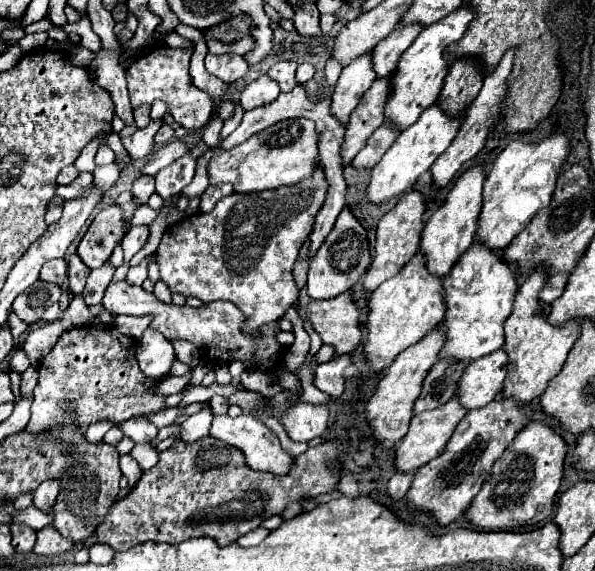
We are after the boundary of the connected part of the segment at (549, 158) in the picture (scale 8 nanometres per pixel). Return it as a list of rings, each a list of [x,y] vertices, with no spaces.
[[[551,133],[541,141],[513,139],[493,161],[483,185],[483,211],[479,215],[477,239],[491,249],[503,249],[525,229],[529,219],[551,203],[559,173],[571,151],[567,133]]]

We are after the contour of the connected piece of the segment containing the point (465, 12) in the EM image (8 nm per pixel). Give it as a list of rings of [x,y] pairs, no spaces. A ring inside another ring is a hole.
[[[469,3],[461,5],[449,17],[443,17],[435,25],[425,27],[421,31],[421,35],[413,41],[413,45],[401,55],[397,71],[391,79],[391,95],[389,95],[389,101],[387,101],[387,107],[385,107],[385,117],[389,121],[393,121],[399,129],[405,129],[405,127],[413,125],[419,119],[421,111],[427,109],[429,105],[433,105],[439,99],[445,75],[447,75],[449,65],[453,61],[451,53],[447,53],[447,47],[451,43],[457,43],[465,35],[465,31],[469,29],[469,23],[475,17],[477,15],[473,13]]]

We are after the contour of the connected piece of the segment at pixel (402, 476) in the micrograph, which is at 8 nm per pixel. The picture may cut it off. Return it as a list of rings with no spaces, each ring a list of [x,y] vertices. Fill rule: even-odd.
[[[395,473],[389,483],[387,483],[387,493],[393,497],[393,499],[403,499],[407,495],[407,491],[411,489],[411,483],[413,483],[413,477],[415,473]]]

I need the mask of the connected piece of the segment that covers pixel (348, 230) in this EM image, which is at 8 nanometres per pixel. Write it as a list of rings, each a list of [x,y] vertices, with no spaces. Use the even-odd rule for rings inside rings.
[[[349,207],[341,209],[333,229],[327,235],[327,241],[313,255],[313,263],[309,263],[309,297],[313,299],[331,299],[349,291],[369,269],[371,265],[371,247],[367,239],[365,227],[355,219]]]

